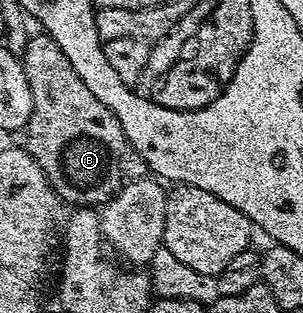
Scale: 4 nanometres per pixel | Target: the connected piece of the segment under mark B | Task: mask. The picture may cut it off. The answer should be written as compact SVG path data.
M34 32L20 60L31 89L31 115L23 130L24 148L47 175L53 193L66 206L104 207L123 184L121 153L127 148L127 142L119 119L102 101L91 95L91 87L87 87L87 83L79 79L79 75L71 67L71 59L63 55L63 47L59 47L59 43L55 43L55 39L51 39L48 33Z

